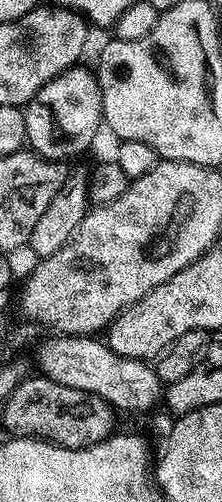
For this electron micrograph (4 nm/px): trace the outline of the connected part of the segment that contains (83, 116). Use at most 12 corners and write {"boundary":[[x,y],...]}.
{"boundary":[[72,67],[23,114],[51,161],[83,153],[104,124],[98,76]]}

